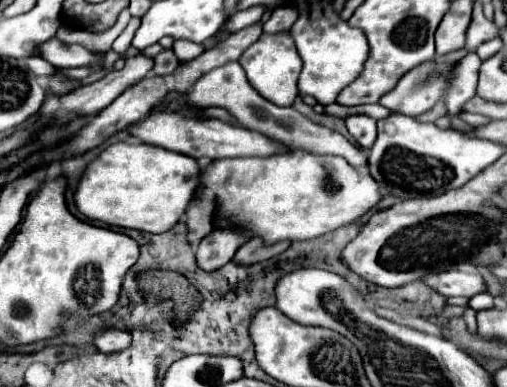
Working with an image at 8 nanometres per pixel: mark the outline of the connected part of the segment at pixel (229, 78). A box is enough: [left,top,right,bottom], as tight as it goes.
[185,62,367,166]

